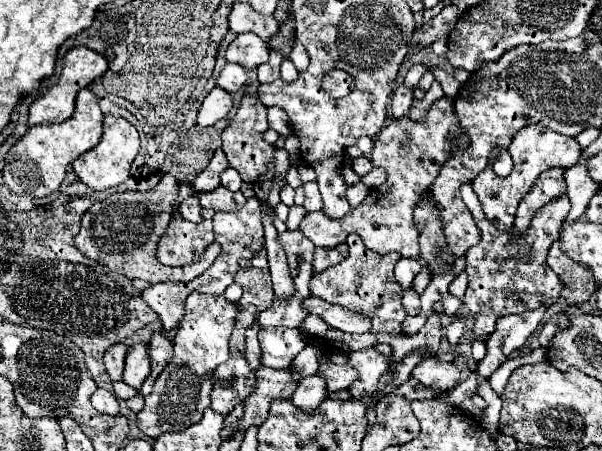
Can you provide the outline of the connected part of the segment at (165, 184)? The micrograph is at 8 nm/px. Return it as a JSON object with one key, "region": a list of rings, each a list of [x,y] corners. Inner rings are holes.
{"region":[[[163,175],[155,189],[151,191],[125,191],[107,197],[101,203],[95,203],[91,211],[83,215],[81,231],[75,237],[75,247],[87,255],[89,259],[99,261],[101,265],[123,273],[129,279],[143,279],[149,283],[165,283],[165,281],[193,281],[199,277],[205,269],[211,267],[211,263],[221,253],[219,243],[215,241],[203,257],[189,267],[165,267],[157,259],[157,245],[159,239],[165,235],[165,229],[173,215],[173,203],[177,199],[179,181],[173,175]],[[93,229],[97,235],[93,235]]]}

